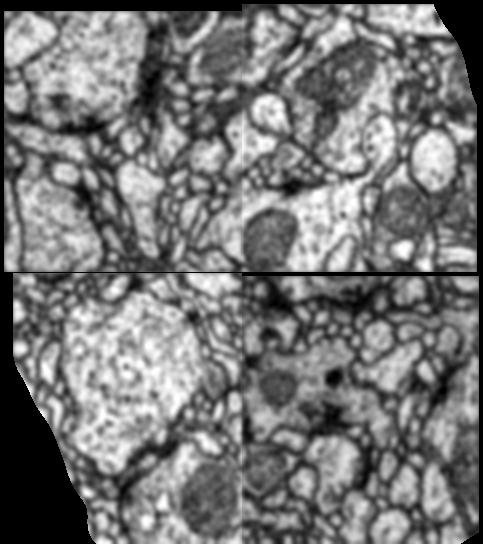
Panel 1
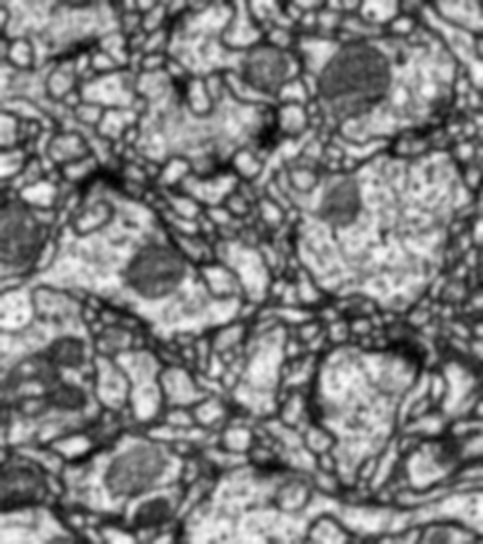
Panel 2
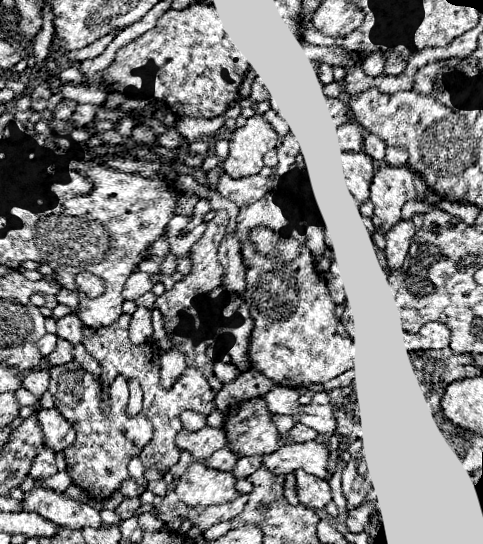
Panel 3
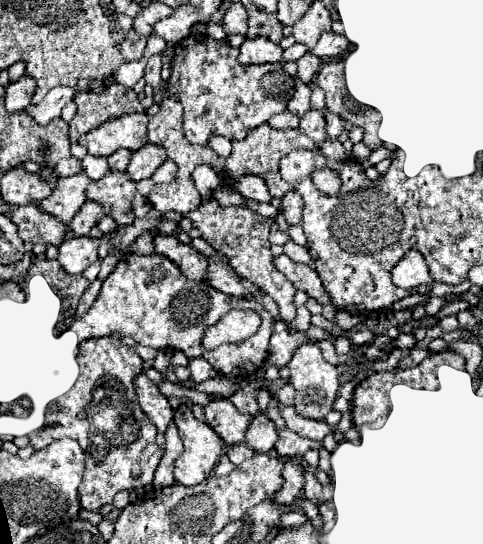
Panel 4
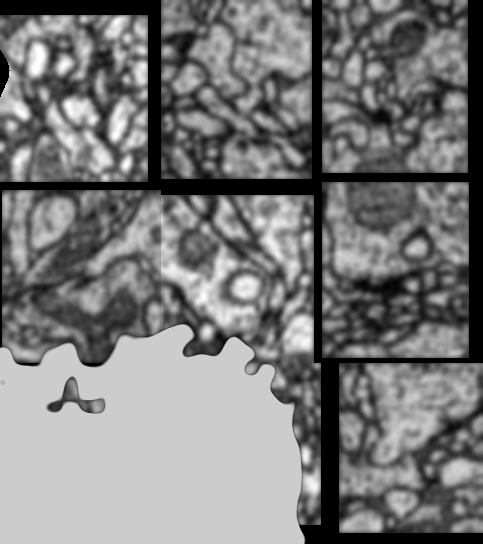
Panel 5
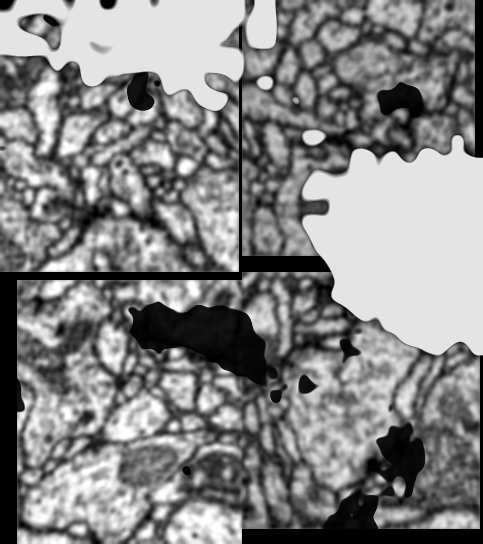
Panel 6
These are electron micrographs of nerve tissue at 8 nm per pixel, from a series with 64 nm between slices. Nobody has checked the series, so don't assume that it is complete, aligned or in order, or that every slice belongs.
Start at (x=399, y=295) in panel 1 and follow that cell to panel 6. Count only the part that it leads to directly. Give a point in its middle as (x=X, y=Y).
(x=112, y=130)

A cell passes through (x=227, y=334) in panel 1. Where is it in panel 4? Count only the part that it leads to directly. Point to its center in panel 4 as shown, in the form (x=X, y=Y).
(x=292, y=205)

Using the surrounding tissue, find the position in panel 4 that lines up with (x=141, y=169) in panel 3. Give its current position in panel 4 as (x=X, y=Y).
(x=382, y=309)

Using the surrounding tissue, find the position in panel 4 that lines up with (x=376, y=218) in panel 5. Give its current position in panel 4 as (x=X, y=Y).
(x=362, y=249)

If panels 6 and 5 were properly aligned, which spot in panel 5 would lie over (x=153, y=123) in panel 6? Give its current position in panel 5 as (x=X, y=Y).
(x=194, y=93)

